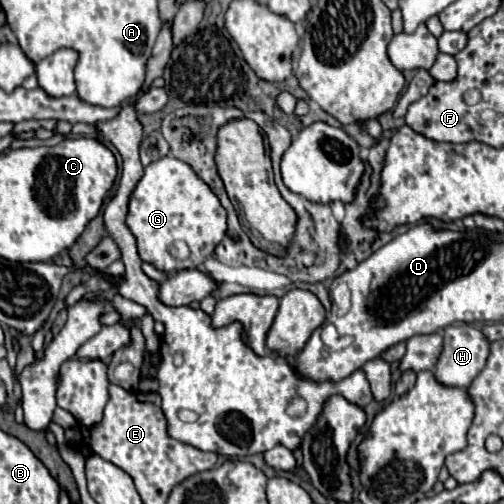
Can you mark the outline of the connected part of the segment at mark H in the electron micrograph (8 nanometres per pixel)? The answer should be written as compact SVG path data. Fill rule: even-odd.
M450 325L444 329L442 353L434 367L434 377L444 387L466 389L484 369L488 341L474 325Z

